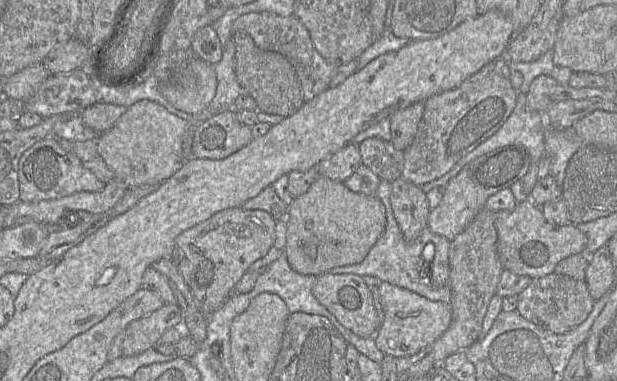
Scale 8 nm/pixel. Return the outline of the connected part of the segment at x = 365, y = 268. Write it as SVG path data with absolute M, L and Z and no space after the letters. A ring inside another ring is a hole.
M380 179L375 196L385 207L386 227L377 243L369 251L366 258L359 264L333 268L333 274L356 274L361 277L373 276L415 292L431 301L450 303L451 289L449 282L449 249L450 241L433 233L428 227L414 241L406 241L394 217L391 202L391 183Z

